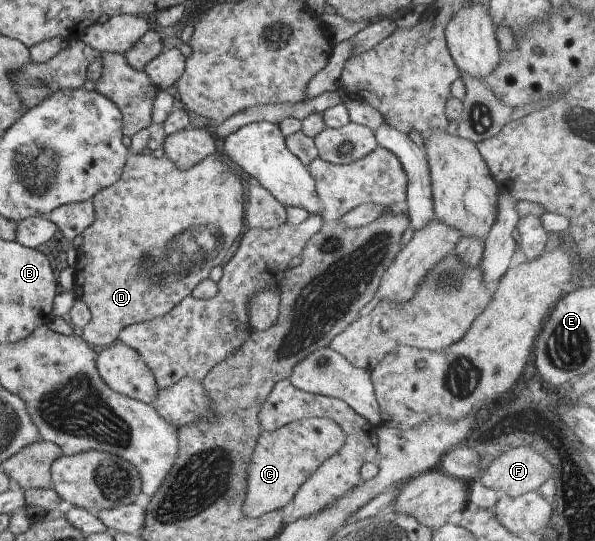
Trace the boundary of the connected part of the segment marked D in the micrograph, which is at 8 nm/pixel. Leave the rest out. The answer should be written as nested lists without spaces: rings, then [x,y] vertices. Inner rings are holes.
[[[138,154],[137,156],[128,156],[124,164],[122,173],[118,179],[108,187],[101,189],[91,197],[91,204],[96,215],[94,221],[80,232],[77,241],[74,243],[76,247],[76,255],[71,257],[71,263],[74,266],[74,295],[80,298],[90,310],[91,319],[88,320],[82,331],[80,337],[91,348],[99,351],[107,348],[113,344],[118,337],[119,331],[130,324],[145,322],[157,317],[162,317],[164,313],[170,311],[179,301],[182,301],[186,296],[191,295],[194,286],[203,279],[208,278],[208,273],[215,265],[218,265],[224,259],[224,253],[228,251],[228,247],[234,243],[234,239],[240,235],[243,221],[244,209],[244,195],[242,189],[244,188],[243,174],[232,167],[223,154],[207,155],[201,159],[197,164],[194,164],[188,169],[180,171],[168,158],[156,158],[152,155]]]

